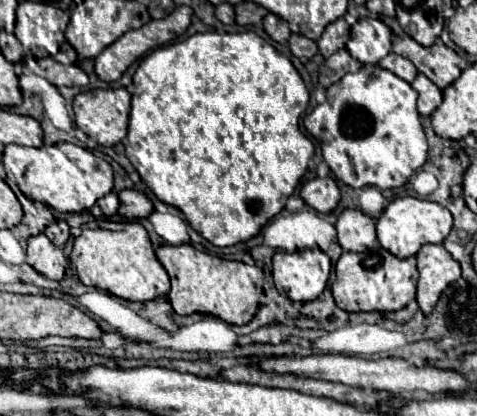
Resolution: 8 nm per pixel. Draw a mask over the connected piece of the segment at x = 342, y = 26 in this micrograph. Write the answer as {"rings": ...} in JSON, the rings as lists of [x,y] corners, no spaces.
{"rings":[[[337,19],[331,25],[327,25],[327,29],[323,31],[321,39],[317,41],[319,53],[327,59],[335,51],[343,49],[347,45],[347,41],[349,41],[349,23],[345,19]]]}

